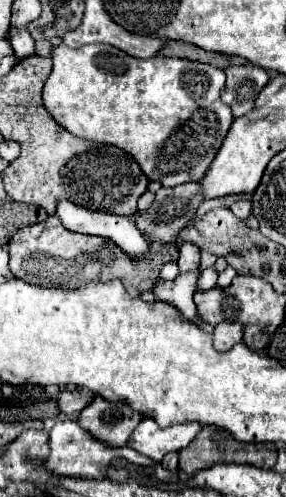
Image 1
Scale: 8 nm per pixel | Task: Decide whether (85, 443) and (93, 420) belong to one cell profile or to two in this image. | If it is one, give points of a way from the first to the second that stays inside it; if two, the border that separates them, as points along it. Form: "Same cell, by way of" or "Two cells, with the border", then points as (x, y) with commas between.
Two cells, with the border (77, 421), (88, 433), (103, 441), (106, 445), (114, 447), (127, 445)

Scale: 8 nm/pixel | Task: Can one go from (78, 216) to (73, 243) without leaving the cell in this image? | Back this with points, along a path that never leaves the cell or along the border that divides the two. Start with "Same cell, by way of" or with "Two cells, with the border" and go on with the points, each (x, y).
Two cells, with the border (54, 215), (59, 217), (59, 220), (67, 230), (78, 232), (79, 234), (108, 238), (122, 247), (125, 254), (127, 254)

